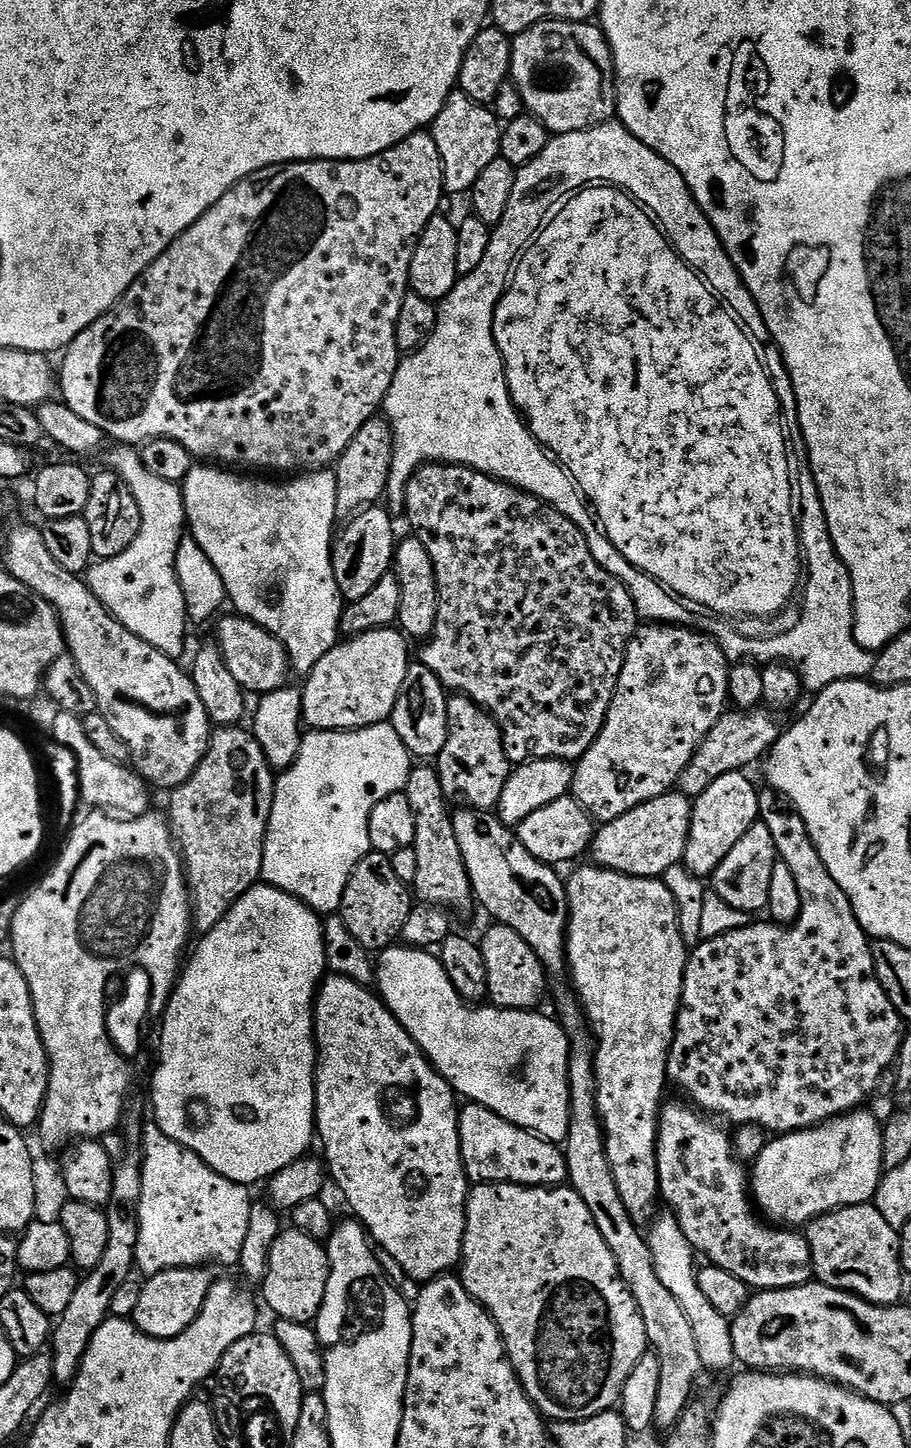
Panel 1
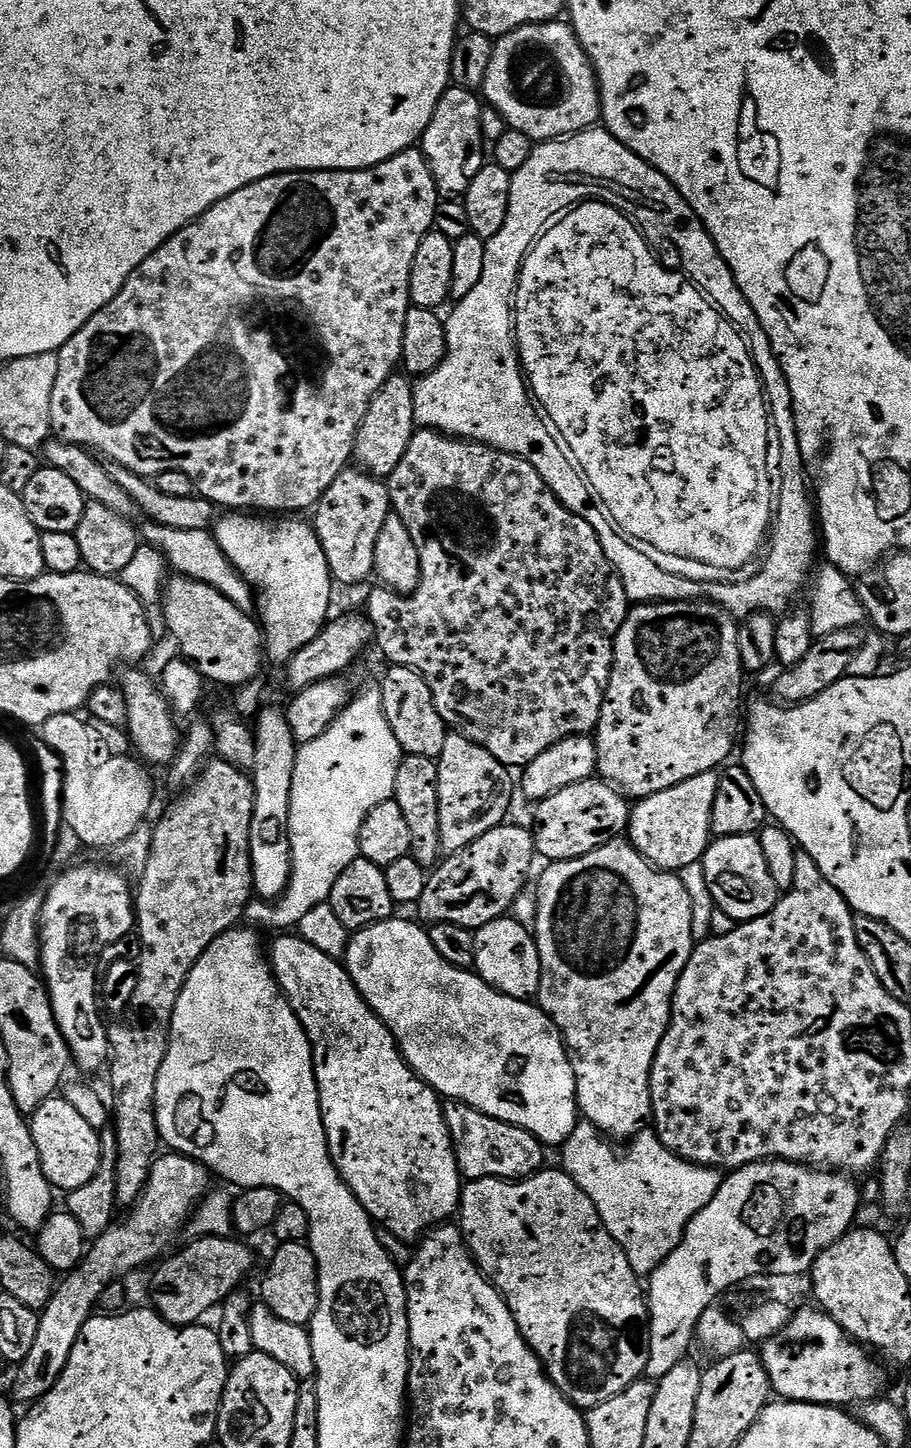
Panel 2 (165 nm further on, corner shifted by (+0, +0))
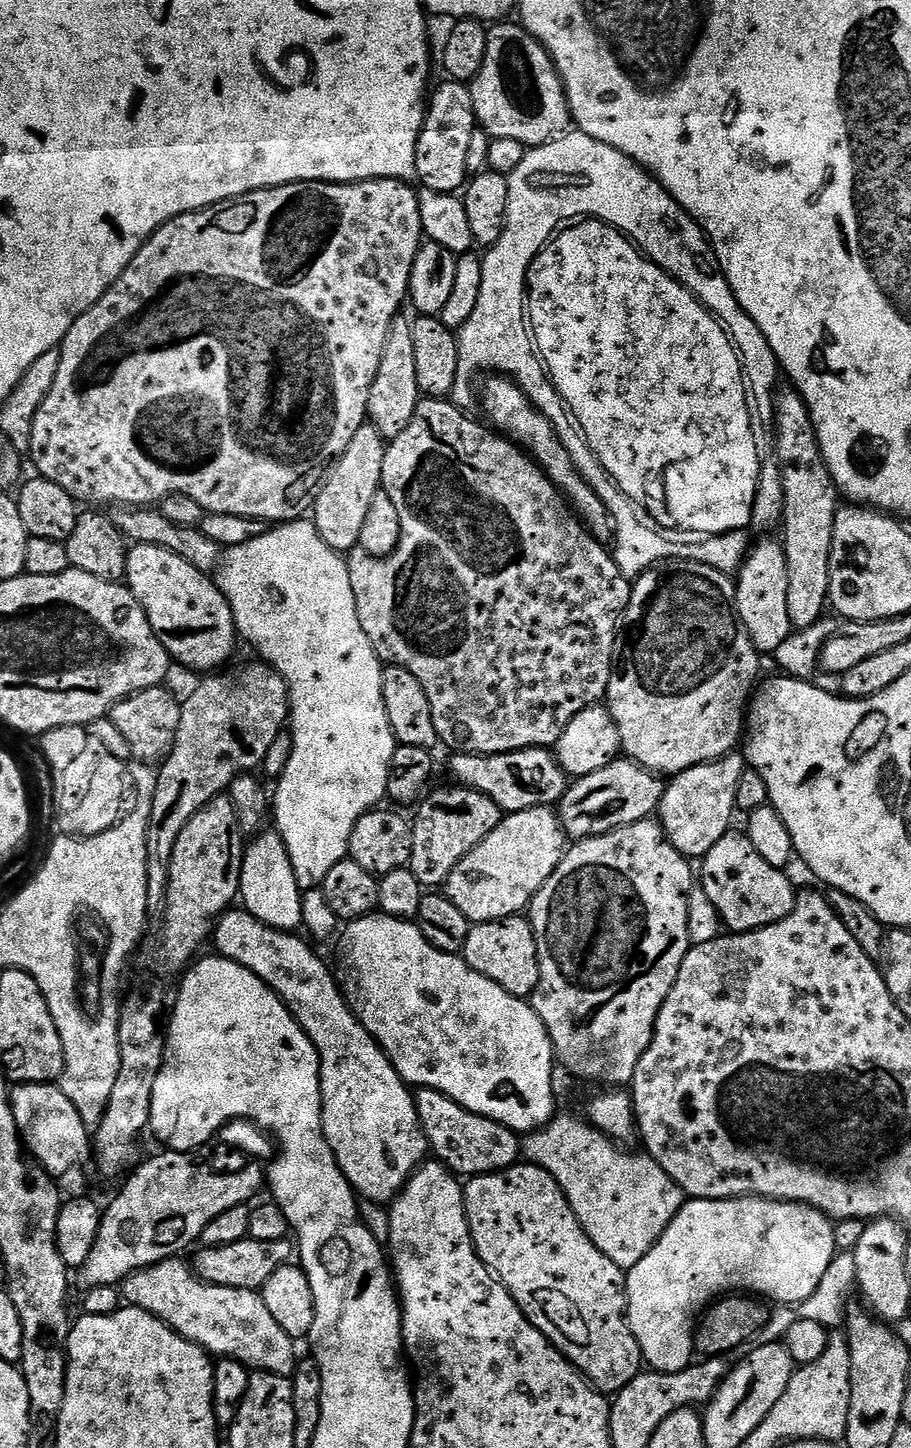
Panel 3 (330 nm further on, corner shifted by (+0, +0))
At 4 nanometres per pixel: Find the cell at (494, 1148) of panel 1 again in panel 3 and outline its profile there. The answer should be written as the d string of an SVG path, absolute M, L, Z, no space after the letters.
M416 1088L414 1095L418 1118L428 1139L431 1155L457 1177L471 1178L503 1172L521 1159L521 1137L505 1124L474 1114L433 1088Z

